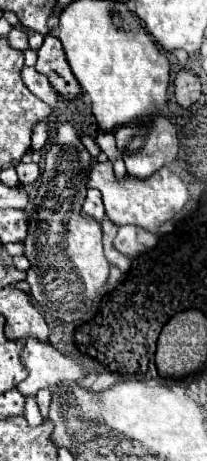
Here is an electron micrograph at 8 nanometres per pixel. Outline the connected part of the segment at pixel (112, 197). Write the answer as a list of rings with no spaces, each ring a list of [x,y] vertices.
[[[96,162],[88,174],[86,184],[88,184],[88,188],[98,188],[102,192],[106,216],[114,224],[118,224],[118,226],[134,224],[134,226],[140,226],[140,228],[150,230],[150,232],[156,232],[160,228],[160,224],[168,222],[188,202],[186,184],[176,174],[172,174],[166,166],[160,168],[158,172],[154,172],[154,176],[150,176],[146,180],[138,180],[134,176],[124,176],[122,180],[118,180],[114,176],[110,162],[104,162],[104,164]]]

